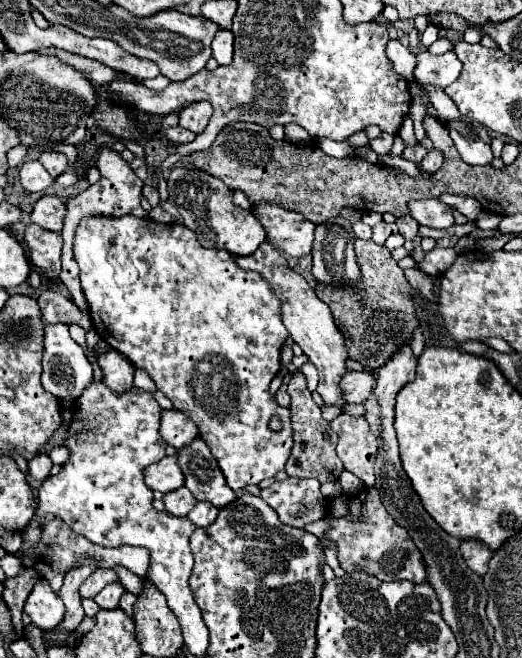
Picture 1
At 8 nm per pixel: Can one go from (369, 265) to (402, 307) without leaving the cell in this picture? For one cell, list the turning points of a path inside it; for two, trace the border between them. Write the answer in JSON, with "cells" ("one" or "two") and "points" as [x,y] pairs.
{"cells":"one","points":[[379,290]]}

